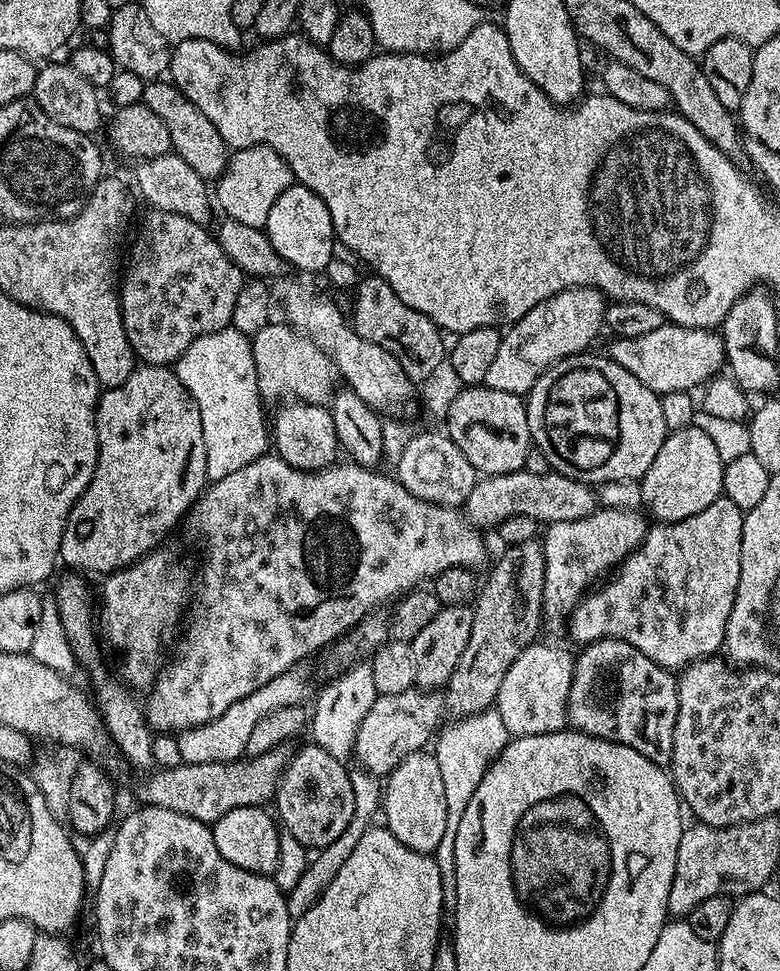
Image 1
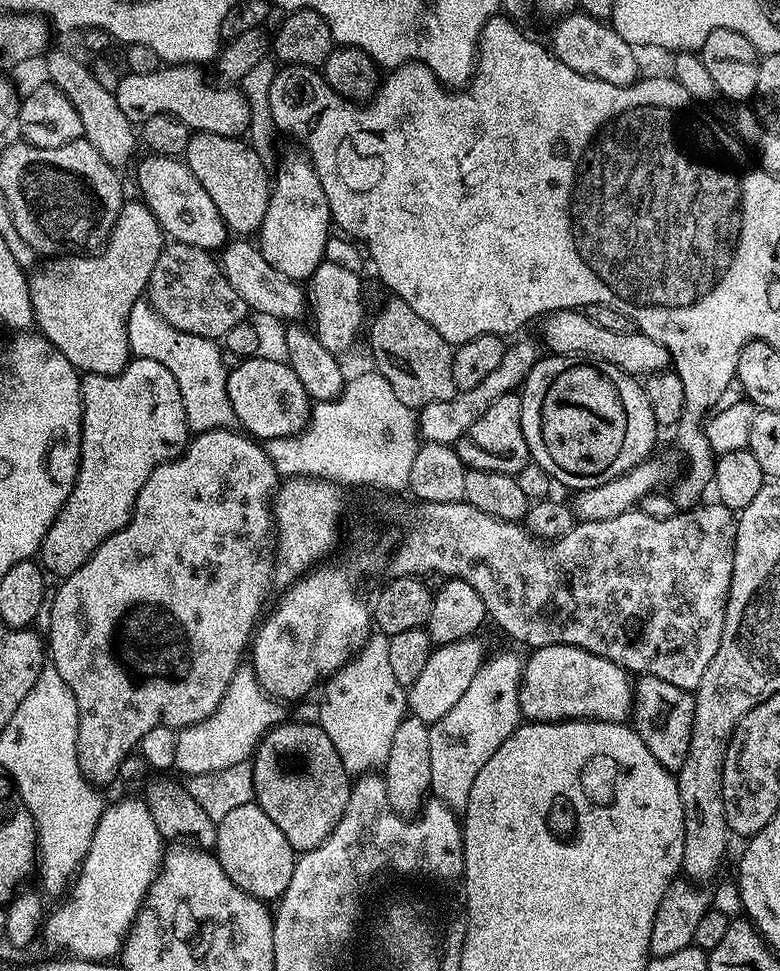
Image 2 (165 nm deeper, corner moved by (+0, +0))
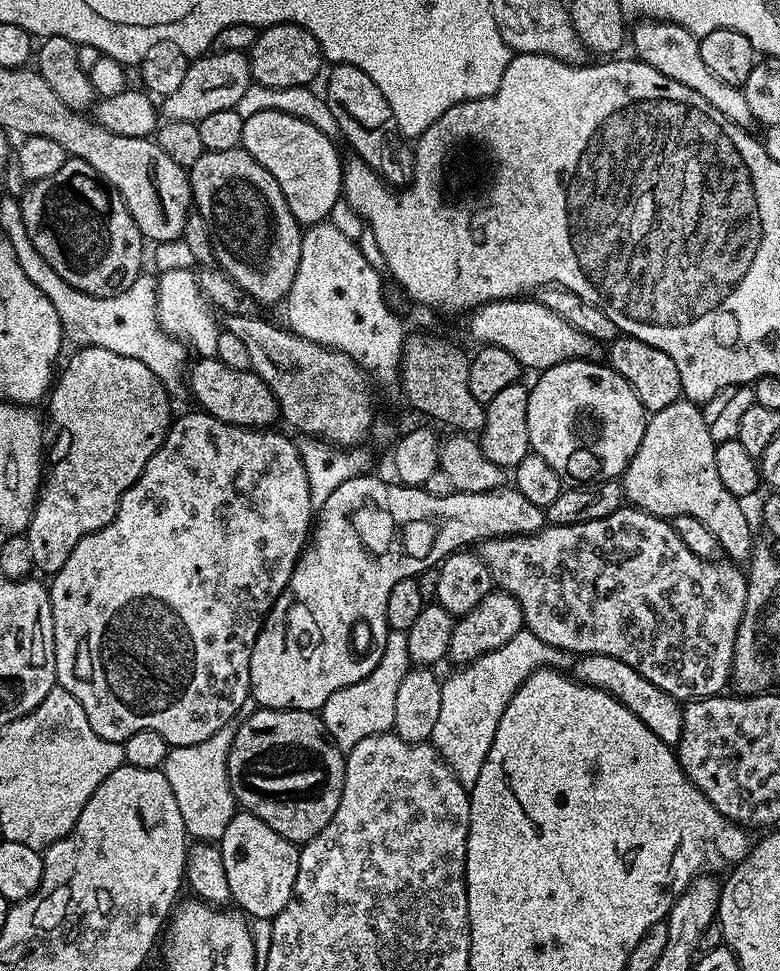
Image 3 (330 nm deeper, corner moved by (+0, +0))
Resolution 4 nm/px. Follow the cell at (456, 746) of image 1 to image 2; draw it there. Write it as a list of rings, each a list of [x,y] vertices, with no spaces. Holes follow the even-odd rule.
[[[500,652],[493,660],[485,659],[466,694],[429,727],[430,792],[457,814],[463,813],[470,802],[470,789],[474,786],[474,778],[478,778],[478,770],[490,762],[494,750],[498,750],[522,723],[519,690],[524,666],[525,661],[516,652]]]

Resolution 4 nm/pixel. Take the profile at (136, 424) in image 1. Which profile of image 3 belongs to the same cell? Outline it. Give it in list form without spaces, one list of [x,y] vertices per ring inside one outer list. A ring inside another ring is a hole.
[[[91,346],[73,352],[76,353],[69,358],[68,365],[59,369],[47,401],[53,420],[50,424],[50,448],[64,453],[57,458],[56,468],[47,469],[26,533],[35,567],[47,574],[62,570],[66,558],[70,558],[74,546],[78,546],[82,538],[102,530],[112,521],[122,502],[122,494],[134,486],[146,462],[154,458],[174,419],[173,401],[168,389],[156,377],[154,370],[138,362],[138,358],[126,358],[126,354],[114,354],[114,350]]]

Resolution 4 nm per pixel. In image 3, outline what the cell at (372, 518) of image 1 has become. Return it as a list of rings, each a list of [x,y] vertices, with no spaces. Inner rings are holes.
[[[625,506],[606,518],[598,518],[594,522],[582,522],[574,526],[545,526],[539,532],[528,536],[495,536],[489,540],[481,540],[478,554],[486,562],[492,575],[493,585],[499,591],[508,592],[522,606],[527,631],[538,634],[542,642],[550,642],[550,646],[558,646],[563,652],[573,654],[609,655],[618,662],[626,662],[626,666],[634,666],[642,678],[650,678],[654,686],[666,690],[675,700],[681,702],[694,701],[700,697],[714,696],[723,693],[729,687],[732,675],[732,659],[734,644],[738,638],[738,626],[742,622],[742,614],[746,606],[748,593],[748,577],[737,565],[731,562],[713,562],[698,558],[678,538],[671,523],[665,517],[643,512],[641,508]]]

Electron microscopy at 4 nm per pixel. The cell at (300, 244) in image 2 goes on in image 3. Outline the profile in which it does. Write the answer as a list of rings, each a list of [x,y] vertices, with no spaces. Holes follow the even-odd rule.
[[[267,108],[243,117],[238,144],[274,174],[274,182],[282,186],[290,214],[294,214],[302,226],[325,223],[334,206],[341,203],[344,166],[342,155],[336,149],[337,141],[322,134],[309,119],[295,116],[288,110]]]

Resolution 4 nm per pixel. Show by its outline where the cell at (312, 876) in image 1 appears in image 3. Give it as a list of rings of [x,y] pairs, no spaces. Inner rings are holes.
[[[389,631],[386,650],[378,666],[374,666],[374,670],[370,670],[370,674],[366,674],[362,682],[354,682],[354,686],[342,686],[342,690],[334,690],[334,694],[326,698],[322,709],[322,719],[324,728],[337,748],[347,750],[358,746],[362,738],[370,738],[370,734],[393,731],[394,705],[398,698],[398,686],[402,686],[402,678],[406,678],[408,669],[411,667],[413,663],[410,658],[408,633]]]

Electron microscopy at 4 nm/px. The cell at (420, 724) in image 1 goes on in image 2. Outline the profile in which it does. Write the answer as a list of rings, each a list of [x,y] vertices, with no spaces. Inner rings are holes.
[[[467,636],[449,644],[433,647],[430,658],[426,658],[422,674],[418,674],[416,681],[406,688],[411,715],[430,726],[458,703],[458,698],[466,694],[470,681],[473,680],[474,674],[478,674],[482,663],[478,641],[476,636]]]

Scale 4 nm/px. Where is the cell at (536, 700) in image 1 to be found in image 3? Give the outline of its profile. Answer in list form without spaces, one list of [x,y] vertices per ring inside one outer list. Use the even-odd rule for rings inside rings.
[[[583,655],[572,668],[575,679],[580,683],[588,684],[594,688],[600,688],[605,692],[611,693],[634,718],[646,722],[662,742],[676,746],[682,738],[683,732],[683,707],[681,701],[675,700],[666,690],[654,686],[650,678],[642,678],[634,666],[626,666],[626,662],[618,662],[616,658],[610,658],[609,655]]]

